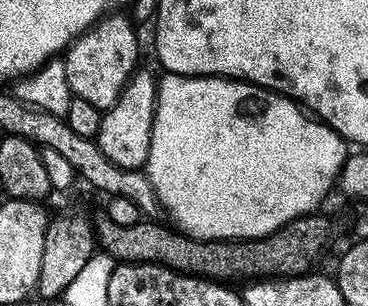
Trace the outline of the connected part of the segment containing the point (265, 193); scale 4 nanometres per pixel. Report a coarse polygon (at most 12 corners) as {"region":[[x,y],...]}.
{"region":[[160,81],[146,174],[187,236],[313,216],[349,146],[281,93]]}

